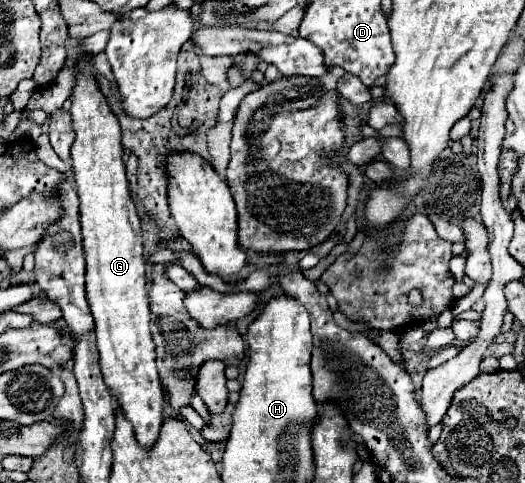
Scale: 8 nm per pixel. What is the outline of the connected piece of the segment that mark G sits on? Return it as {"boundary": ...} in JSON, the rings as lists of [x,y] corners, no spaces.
{"boundary":[[[93,58],[83,60],[77,86],[71,94],[71,116],[75,128],[75,142],[71,148],[73,158],[73,172],[77,194],[81,200],[81,230],[83,230],[83,250],[87,260],[87,300],[91,314],[95,318],[95,332],[97,332],[97,348],[101,354],[101,372],[105,378],[107,388],[111,390],[113,398],[117,400],[119,408],[123,410],[125,418],[133,424],[135,438],[141,448],[149,448],[157,442],[159,430],[163,426],[163,386],[157,376],[155,366],[155,344],[149,332],[149,296],[147,296],[147,276],[145,276],[145,258],[143,258],[143,240],[141,240],[141,226],[139,216],[135,210],[135,202],[129,194],[129,184],[125,176],[123,164],[123,146],[121,146],[121,128],[111,114],[105,96],[101,94],[95,76],[93,76]]]}

